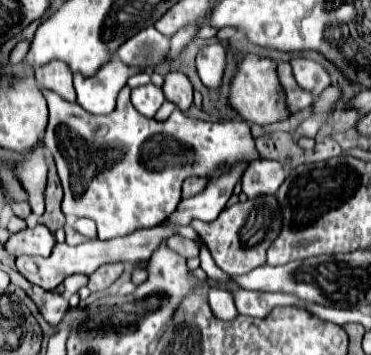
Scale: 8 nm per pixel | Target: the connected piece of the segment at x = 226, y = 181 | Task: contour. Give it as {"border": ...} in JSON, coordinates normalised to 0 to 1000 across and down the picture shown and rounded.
{"border":[[[628,470],[617,487],[601,487],[585,504],[569,504],[553,527],[526,555],[493,561],[477,583],[477,594],[456,611],[461,628],[472,634],[509,634],[515,617],[542,617],[542,623],[574,623],[617,566],[633,515],[655,493],[650,470]]]}

